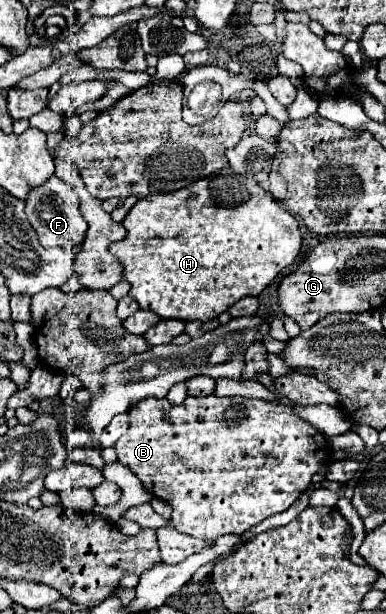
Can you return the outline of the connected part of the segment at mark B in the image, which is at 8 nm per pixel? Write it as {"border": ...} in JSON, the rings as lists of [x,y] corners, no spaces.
{"border":[[[187,396],[185,402],[179,406],[169,404],[167,398],[163,398],[163,400],[147,398],[129,410],[129,430],[127,430],[127,434],[123,434],[117,440],[115,450],[117,450],[119,462],[125,464],[141,480],[141,484],[145,486],[145,490],[151,496],[161,498],[161,500],[171,504],[171,508],[173,508],[171,526],[175,526],[183,534],[189,534],[195,538],[211,538],[211,540],[225,536],[225,534],[243,534],[245,530],[259,524],[261,520],[265,520],[277,512],[287,510],[305,492],[305,488],[311,484],[311,476],[317,472],[319,462],[323,462],[331,456],[331,450],[329,450],[325,436],[317,428],[307,424],[305,420],[297,418],[293,408],[289,408],[285,404],[273,404],[267,400],[255,400],[255,398],[243,398],[243,396],[233,396],[233,398],[217,398],[217,396],[193,398],[193,396]]]}

